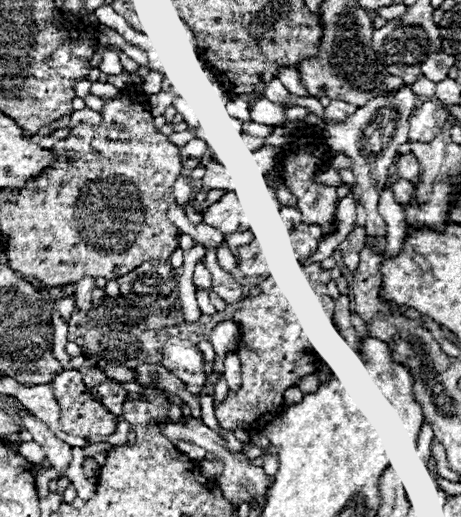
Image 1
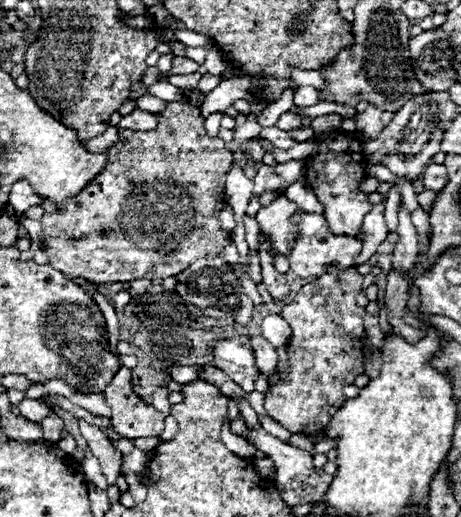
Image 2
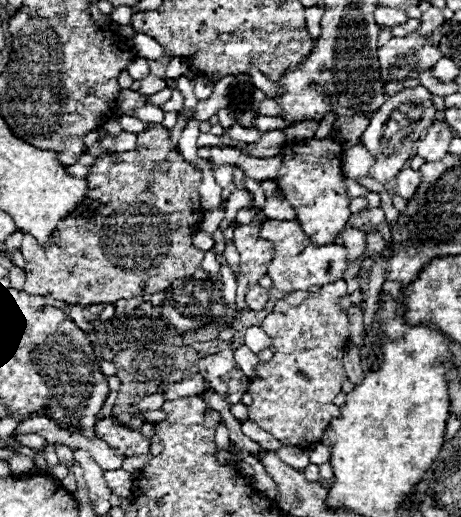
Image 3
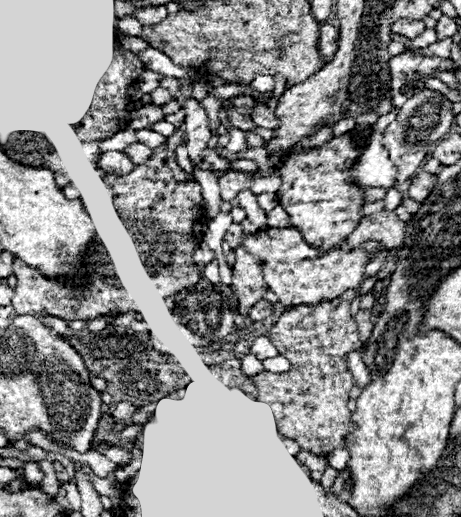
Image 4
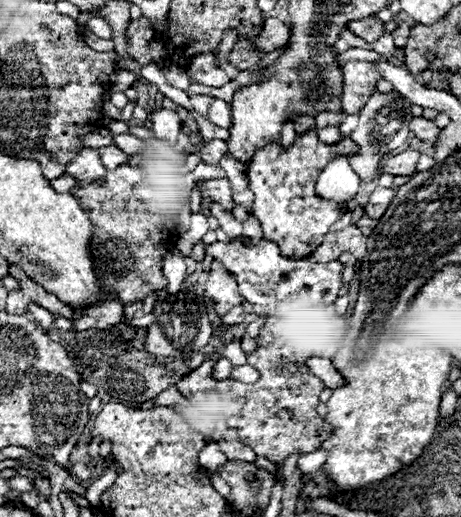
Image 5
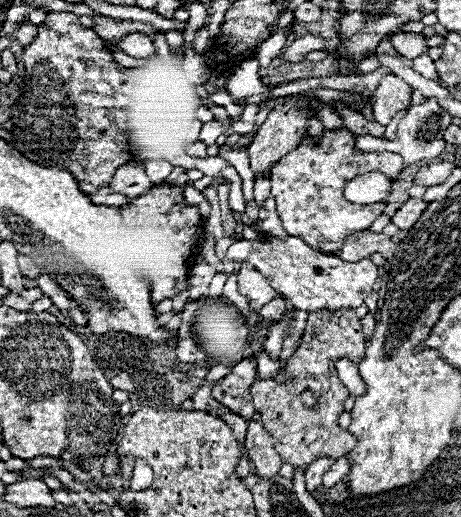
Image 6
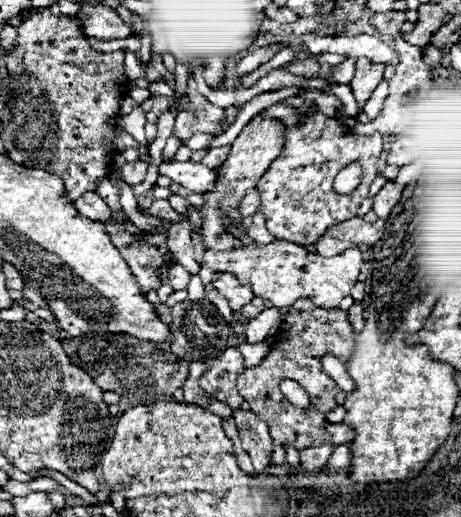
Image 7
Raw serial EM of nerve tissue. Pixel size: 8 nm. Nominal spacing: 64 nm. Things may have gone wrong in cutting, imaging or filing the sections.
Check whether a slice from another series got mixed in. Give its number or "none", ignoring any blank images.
none

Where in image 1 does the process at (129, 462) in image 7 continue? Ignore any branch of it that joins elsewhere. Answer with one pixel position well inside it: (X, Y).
(145, 488)

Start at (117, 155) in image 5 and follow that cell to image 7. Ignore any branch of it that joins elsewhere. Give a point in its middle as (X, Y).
(135, 173)

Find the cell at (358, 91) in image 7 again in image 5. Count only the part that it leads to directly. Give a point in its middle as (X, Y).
(360, 78)

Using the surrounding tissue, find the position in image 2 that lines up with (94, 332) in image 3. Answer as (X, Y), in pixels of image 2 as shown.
(110, 309)

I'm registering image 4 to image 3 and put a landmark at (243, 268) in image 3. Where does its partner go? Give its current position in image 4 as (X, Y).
(246, 282)

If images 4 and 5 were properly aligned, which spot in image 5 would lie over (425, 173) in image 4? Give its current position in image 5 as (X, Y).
(384, 189)

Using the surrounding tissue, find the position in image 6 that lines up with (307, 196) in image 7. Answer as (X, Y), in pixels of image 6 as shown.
(316, 197)

